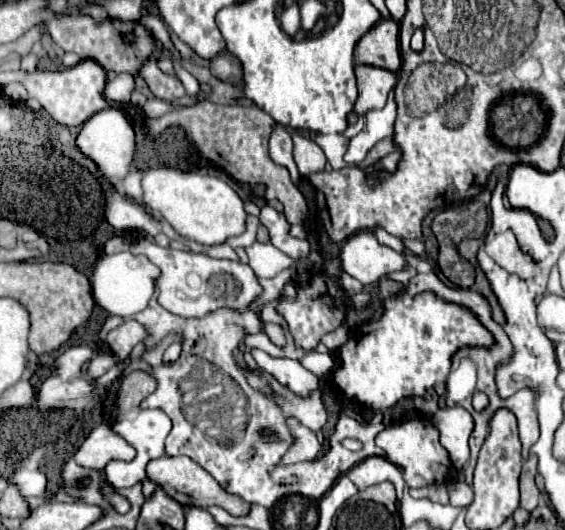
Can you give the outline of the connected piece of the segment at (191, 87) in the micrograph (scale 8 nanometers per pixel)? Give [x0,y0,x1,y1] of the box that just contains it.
[171,58,199,94]

